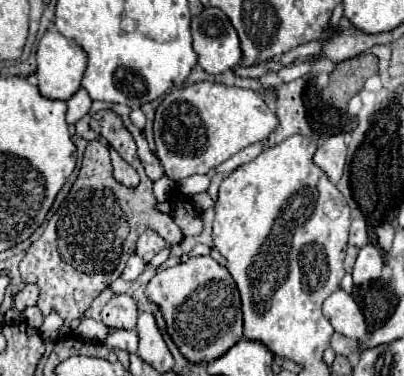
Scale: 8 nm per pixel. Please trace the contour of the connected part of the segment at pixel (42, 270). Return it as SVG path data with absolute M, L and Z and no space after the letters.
M98 140L88 144L72 190L20 262L22 280L40 288L38 308L44 316L56 310L64 320L82 317L100 292L122 274L144 230L156 230L170 246L180 244L182 232L176 222L168 214L156 210L158 200L152 192L152 180L144 170L138 170L138 174L140 184L136 188L122 186L112 176L108 148Z

